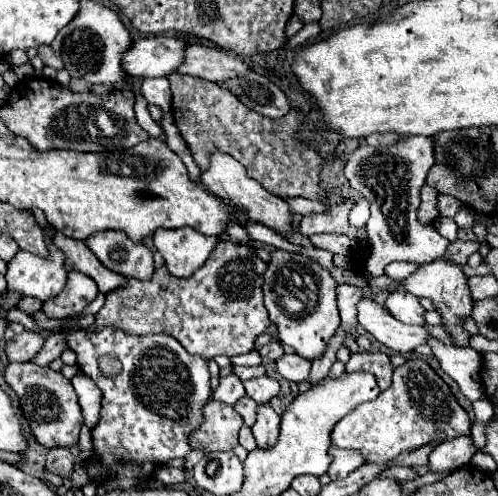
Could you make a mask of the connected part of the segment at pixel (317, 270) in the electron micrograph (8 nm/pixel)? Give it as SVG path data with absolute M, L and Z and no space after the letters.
M275 250L271 254L263 284L265 308L271 322L277 326L279 342L291 346L295 354L309 362L323 356L329 340L335 336L341 324L335 288L337 282L331 278L331 274L307 256L291 254L285 250Z

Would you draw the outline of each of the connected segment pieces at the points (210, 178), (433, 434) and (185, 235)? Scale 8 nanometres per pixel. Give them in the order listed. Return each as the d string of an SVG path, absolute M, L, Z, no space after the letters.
M213 150L211 152L211 158L209 158L209 168L201 172L201 182L215 194L231 200L233 204L237 206L243 206L247 210L247 214L259 222L259 224L265 224L269 228L273 228L275 232L279 234L287 234L291 230L291 212L289 212L289 206L283 198L267 192L259 182L255 182L253 178L249 178L245 174L245 168L227 152L221 152L221 150Z
M413 358L413 360L407 360L403 366L395 368L393 384L387 390L383 390L375 400L359 404L355 410L351 410L335 426L331 438L333 438L333 444L339 448L359 450L367 458L367 464L387 464L389 460L393 460L405 450L413 450L435 440L443 442L449 438L457 438L461 434L469 434L469 430L471 430L471 420L467 412L457 404L449 386L435 374L435 370L427 364L427 360Z
M191 228L159 230L159 234L153 234L153 244L161 252L167 272L175 278L189 278L203 266L217 242L217 238L207 238Z

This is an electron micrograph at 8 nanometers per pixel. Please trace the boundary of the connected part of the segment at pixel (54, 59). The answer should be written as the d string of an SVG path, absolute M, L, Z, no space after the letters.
M39 46L37 50L39 50L37 56L45 62L45 66L51 66L51 68L55 68L55 70L61 70L61 68L63 68L63 60L51 50L51 46Z

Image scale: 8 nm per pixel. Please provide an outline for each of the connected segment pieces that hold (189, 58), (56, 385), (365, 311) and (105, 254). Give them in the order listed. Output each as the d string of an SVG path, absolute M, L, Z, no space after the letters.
M187 44L185 58L175 72L183 76L189 74L211 82L221 82L239 74L247 74L247 64L223 50L207 48L201 44Z
M11 362L5 370L5 380L17 392L23 416L29 420L31 430L39 440L39 444L47 448L77 444L83 426L83 416L71 380L67 380L61 372L55 372L51 368L41 368L31 362L25 364Z
M369 298L359 300L357 322L375 340L379 340L387 348L401 352L401 354L413 352L417 346L425 344L425 340L429 336L423 326L409 326L409 324L403 324L403 322L391 318L391 314L387 314L387 310L383 306L379 306L377 302L373 302Z
M95 234L85 242L99 262L125 278L147 280L153 276L153 252L139 242L131 242L125 234Z

